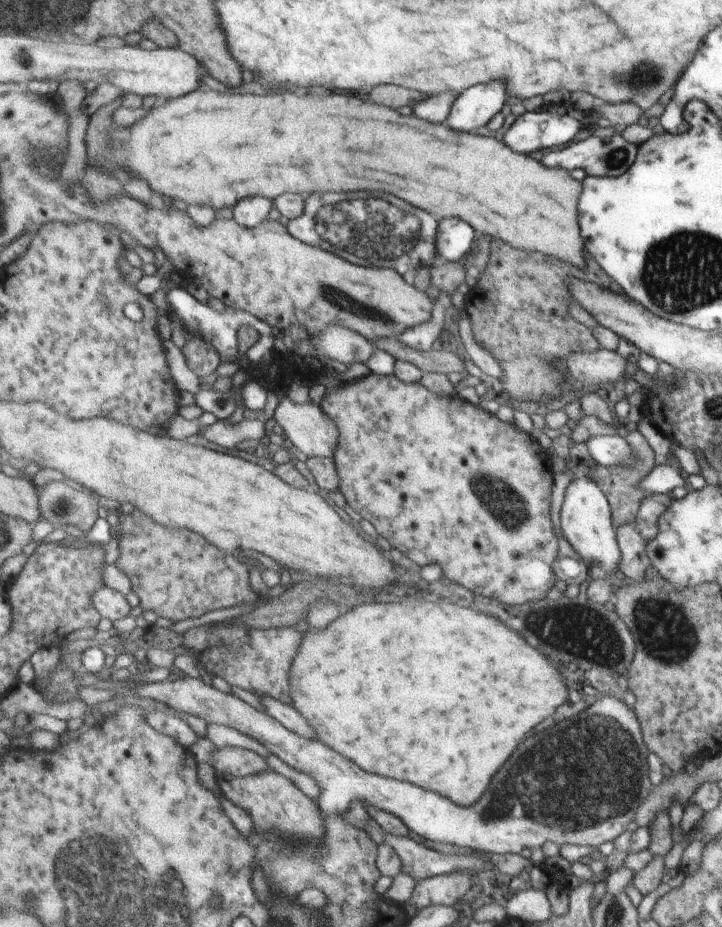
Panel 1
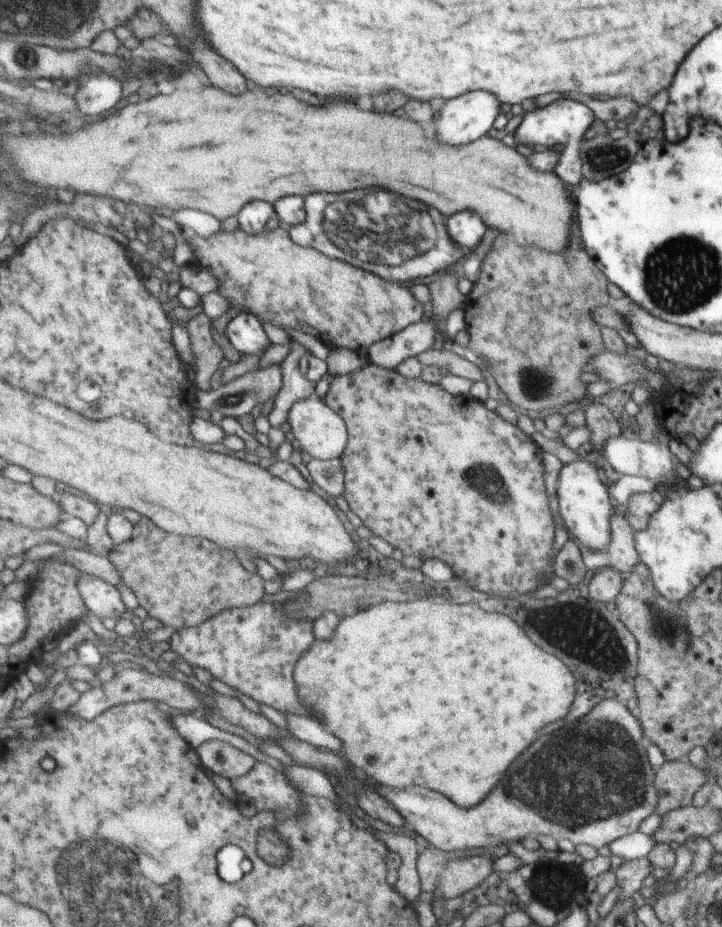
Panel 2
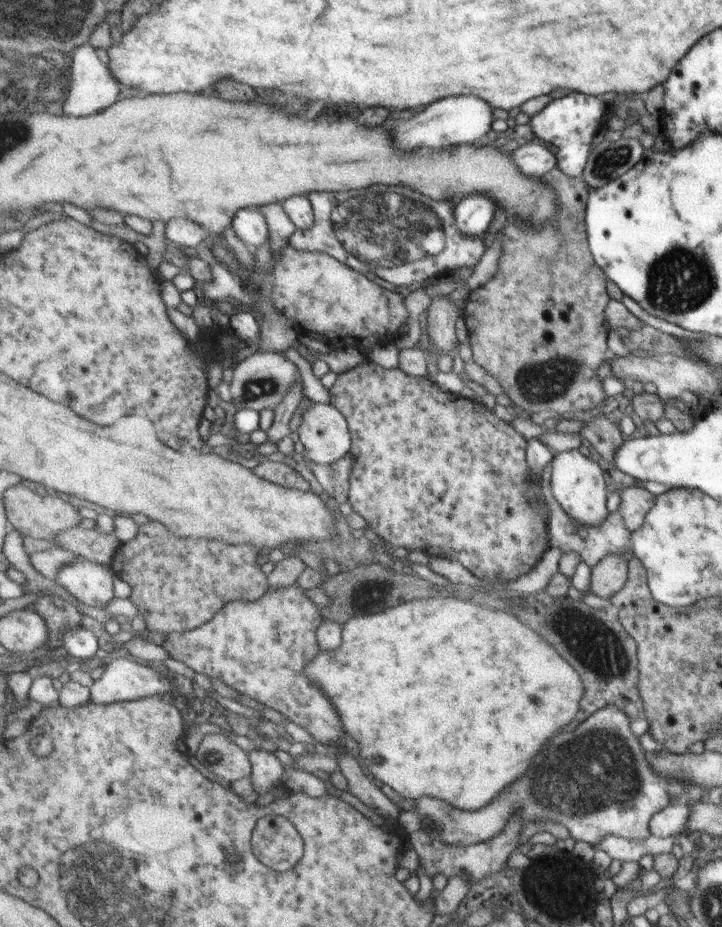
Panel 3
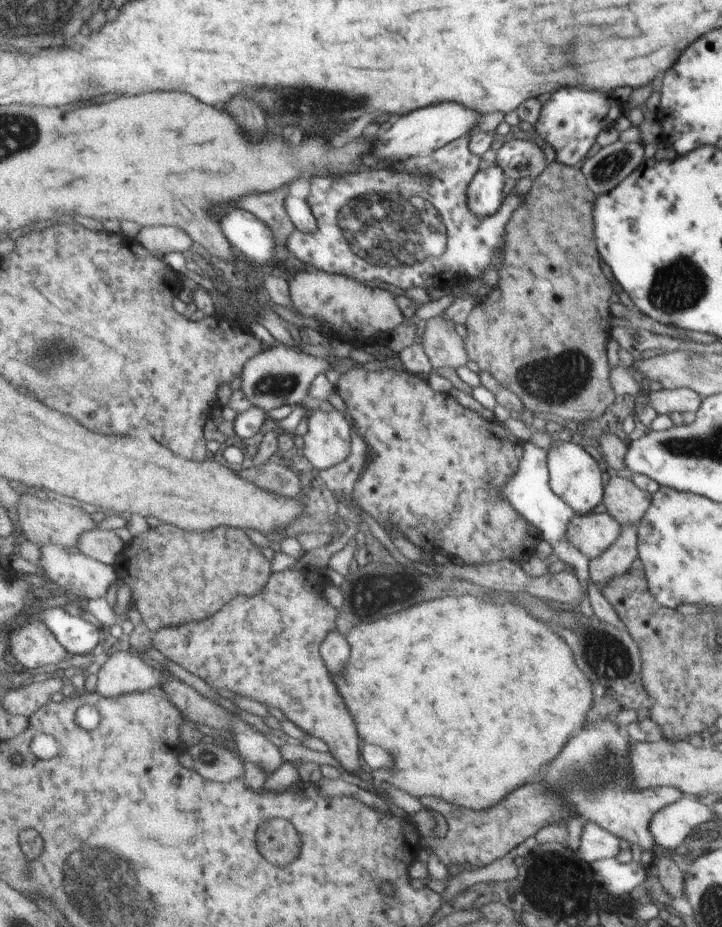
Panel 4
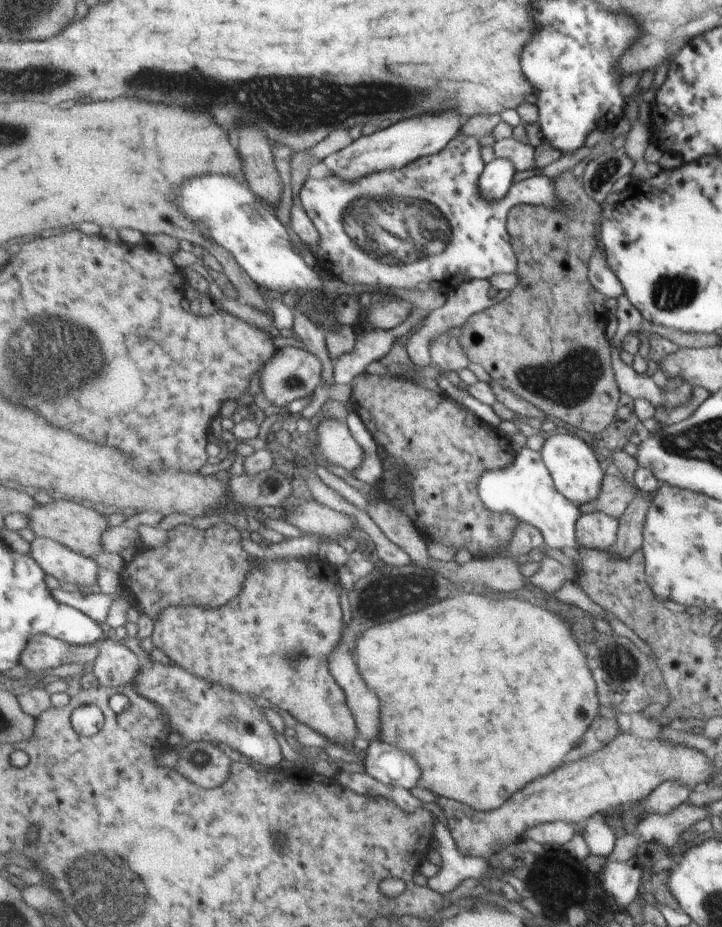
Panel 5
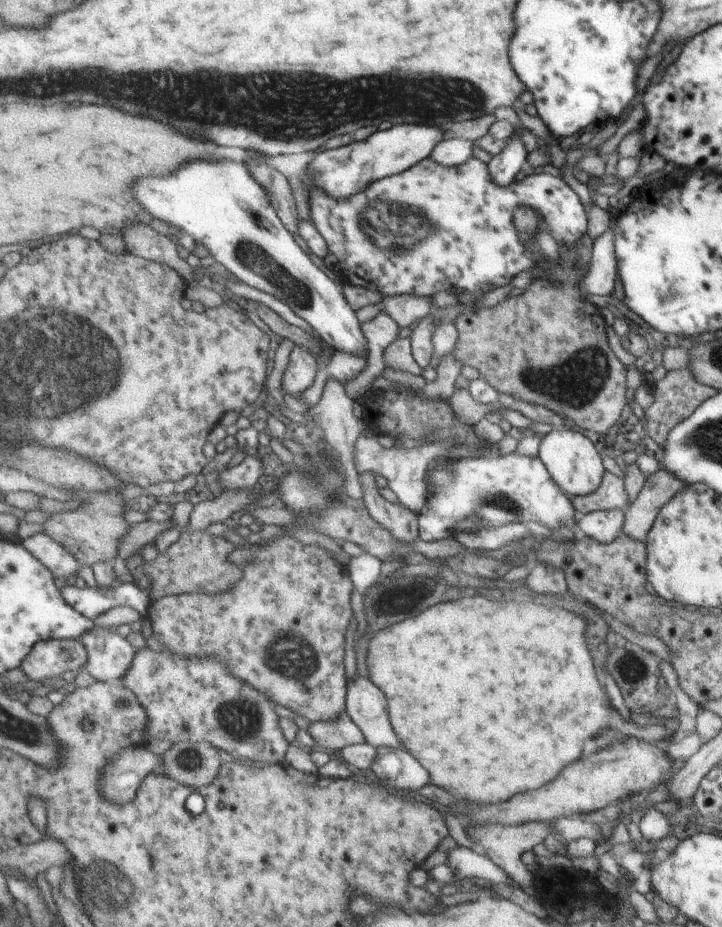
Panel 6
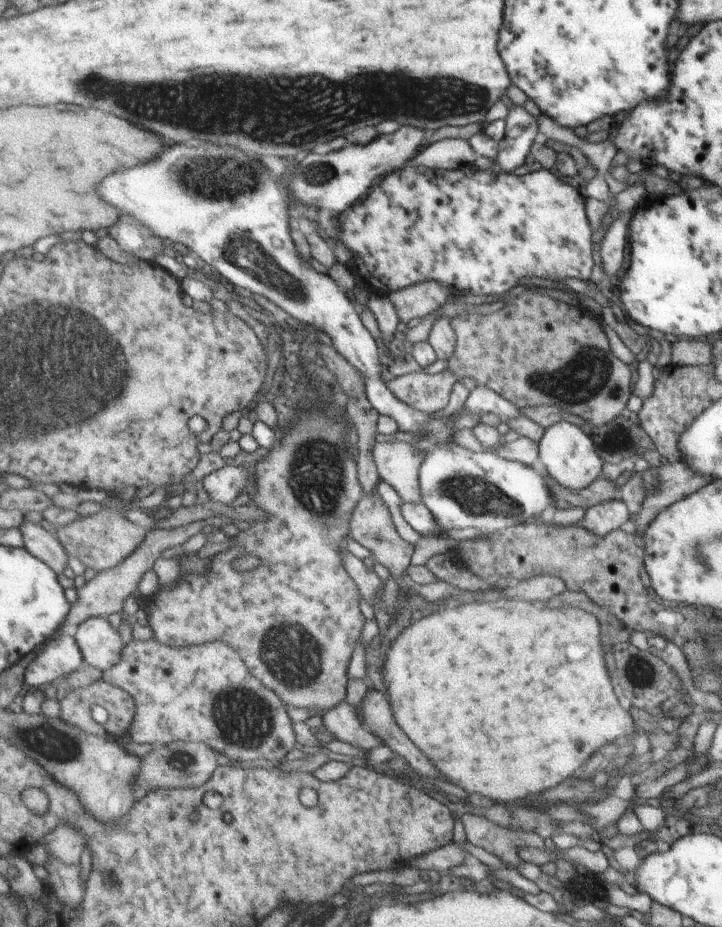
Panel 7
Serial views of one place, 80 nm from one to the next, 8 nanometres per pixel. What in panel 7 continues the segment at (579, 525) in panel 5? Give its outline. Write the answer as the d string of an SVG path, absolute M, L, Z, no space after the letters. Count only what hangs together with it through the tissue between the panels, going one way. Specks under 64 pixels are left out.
M620 499L607 500L587 508L579 523L591 534L605 536L613 530L626 528L630 523L630 516Z

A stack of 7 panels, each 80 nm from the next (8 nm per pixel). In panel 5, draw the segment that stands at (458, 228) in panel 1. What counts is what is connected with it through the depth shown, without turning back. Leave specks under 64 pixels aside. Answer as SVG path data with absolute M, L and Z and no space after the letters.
M492 159L487 162L478 180L479 193L487 202L499 200L509 192L515 173L511 162L505 159Z

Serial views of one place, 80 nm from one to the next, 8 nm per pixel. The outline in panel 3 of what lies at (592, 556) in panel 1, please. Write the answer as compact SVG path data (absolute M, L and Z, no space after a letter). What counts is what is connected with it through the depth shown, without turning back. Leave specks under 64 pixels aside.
M570 450L557 453L551 457L551 473L549 486L553 498L559 503L563 512L575 520L582 527L601 527L606 518L605 510L605 484L601 468L591 462L589 458L581 456L579 450Z

